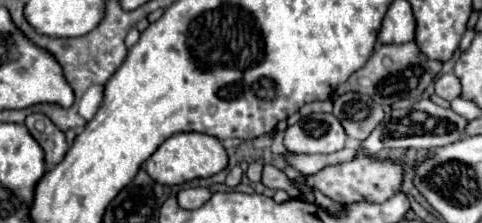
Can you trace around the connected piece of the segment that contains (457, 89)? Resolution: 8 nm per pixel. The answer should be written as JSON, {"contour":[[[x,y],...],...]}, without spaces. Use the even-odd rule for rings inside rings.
{"contour":[[[443,74],[437,82],[435,82],[435,94],[445,98],[445,100],[453,100],[461,94],[461,84],[457,80],[455,74]]]}

